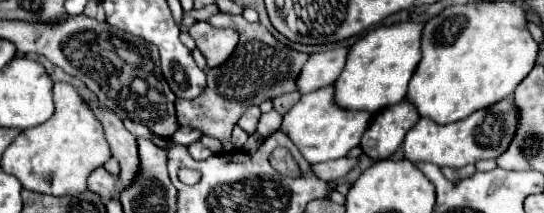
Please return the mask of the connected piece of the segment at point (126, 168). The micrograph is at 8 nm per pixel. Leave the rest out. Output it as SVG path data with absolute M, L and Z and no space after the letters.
M91 105L91 109L95 111L97 119L103 123L105 139L111 145L113 157L121 163L121 173L119 173L121 187L129 187L131 179L135 179L135 171L139 171L137 139L125 129L123 121L119 117L115 117L113 113L101 111L101 109L97 109L93 105Z

